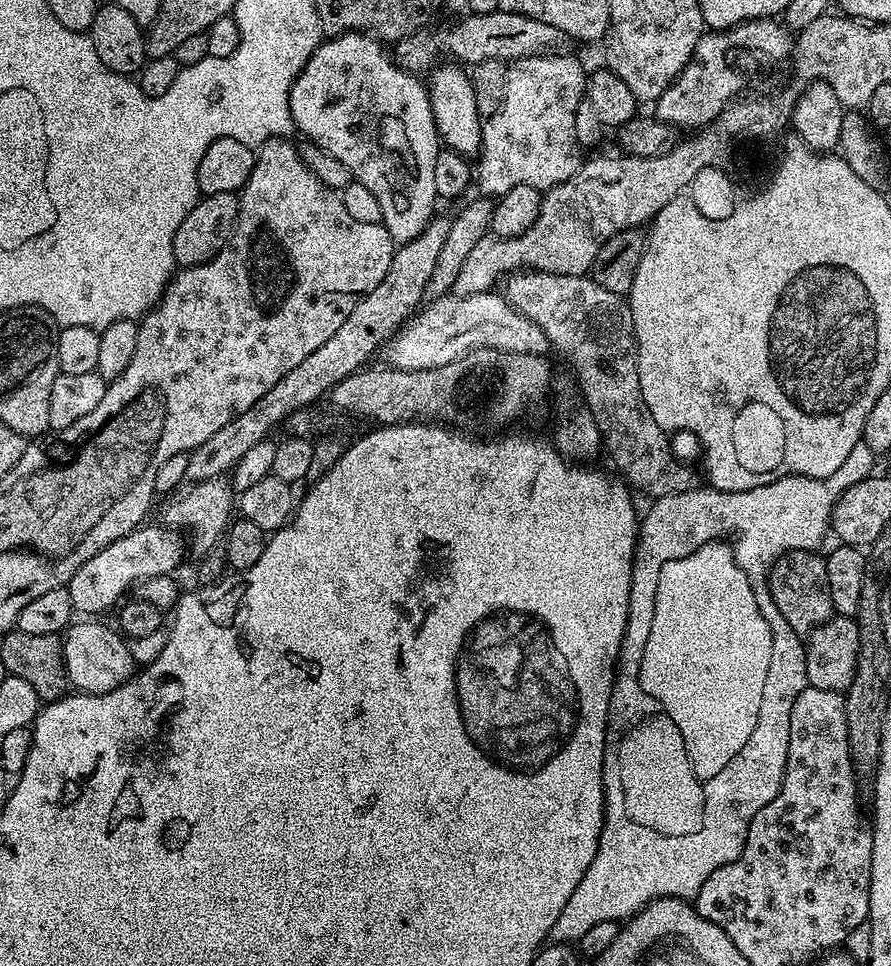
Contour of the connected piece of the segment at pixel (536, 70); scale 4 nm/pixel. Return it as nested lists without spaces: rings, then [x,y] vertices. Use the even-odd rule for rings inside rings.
[[[546,54],[539,56],[527,56],[521,60],[513,60],[508,64],[508,77],[506,78],[506,98],[502,106],[493,115],[487,117],[482,124],[482,142],[478,153],[478,161],[474,168],[474,180],[485,197],[498,198],[506,194],[506,190],[514,190],[514,186],[534,186],[541,190],[547,190],[564,184],[576,173],[576,169],[582,163],[582,152],[578,148],[572,152],[572,137],[568,136],[568,120],[574,120],[574,116],[568,116],[568,104],[560,104],[560,108],[552,108],[556,100],[540,100],[536,104],[536,92],[532,88],[556,88],[556,60],[549,60]]]

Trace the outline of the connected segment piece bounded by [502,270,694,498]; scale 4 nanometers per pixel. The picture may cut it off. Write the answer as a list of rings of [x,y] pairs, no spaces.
[[[517,270],[511,273],[503,284],[502,295],[509,306],[530,322],[537,324],[546,334],[549,345],[553,349],[557,348],[566,359],[572,360],[571,371],[579,383],[580,394],[584,397],[590,414],[594,414],[594,422],[600,431],[603,447],[612,455],[612,460],[616,463],[615,471],[637,493],[645,492],[648,498],[692,491],[693,469],[674,458],[669,433],[662,426],[658,426],[658,422],[654,422],[654,414],[650,414],[642,398],[642,386],[638,382],[636,331],[632,325],[632,309],[629,301],[623,296],[606,290],[606,286],[598,286],[598,282],[588,274],[567,276]]]

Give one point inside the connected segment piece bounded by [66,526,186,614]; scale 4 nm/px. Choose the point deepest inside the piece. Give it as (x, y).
(102, 582)

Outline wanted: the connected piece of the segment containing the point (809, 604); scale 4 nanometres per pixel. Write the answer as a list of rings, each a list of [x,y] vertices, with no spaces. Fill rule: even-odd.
[[[793,550],[780,557],[768,574],[768,589],[774,598],[774,606],[790,622],[797,636],[807,638],[818,626],[832,619],[834,609],[830,598],[830,581],[826,575],[826,559],[819,551]]]

